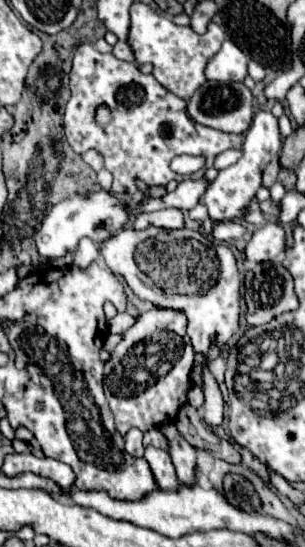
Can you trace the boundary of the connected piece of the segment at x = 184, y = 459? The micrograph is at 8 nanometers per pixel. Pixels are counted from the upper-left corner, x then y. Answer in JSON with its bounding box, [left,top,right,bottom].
[158,423,198,485]

